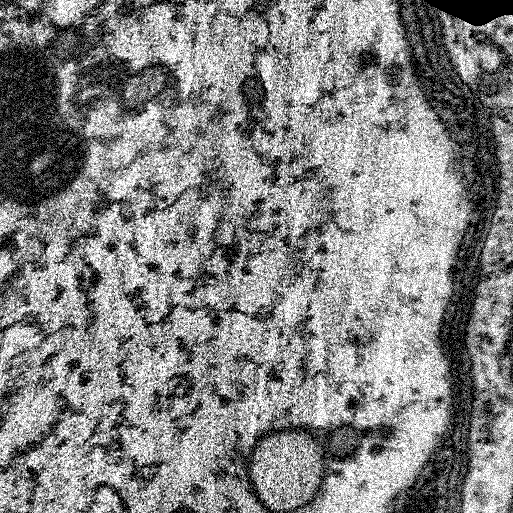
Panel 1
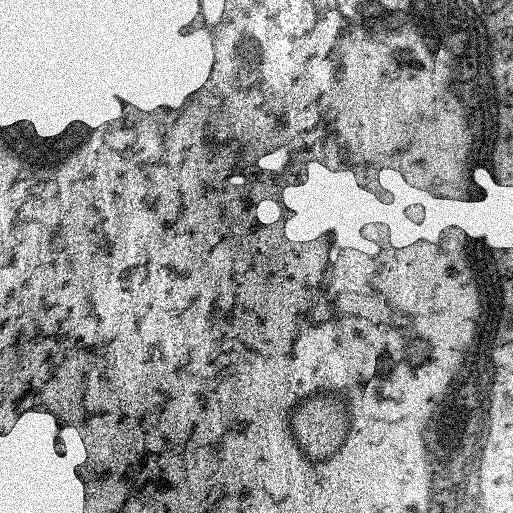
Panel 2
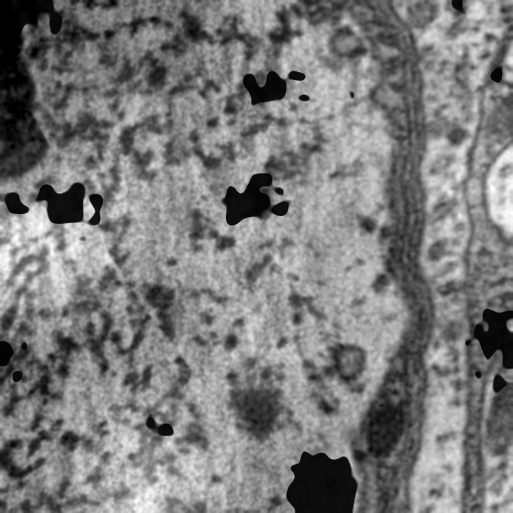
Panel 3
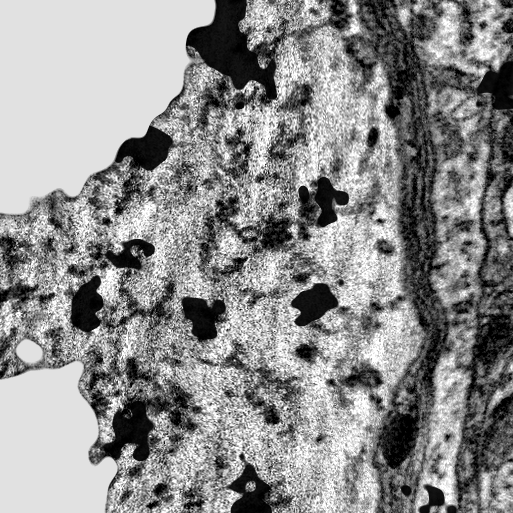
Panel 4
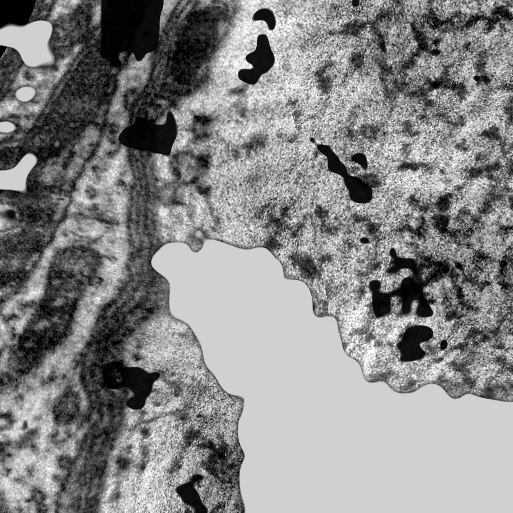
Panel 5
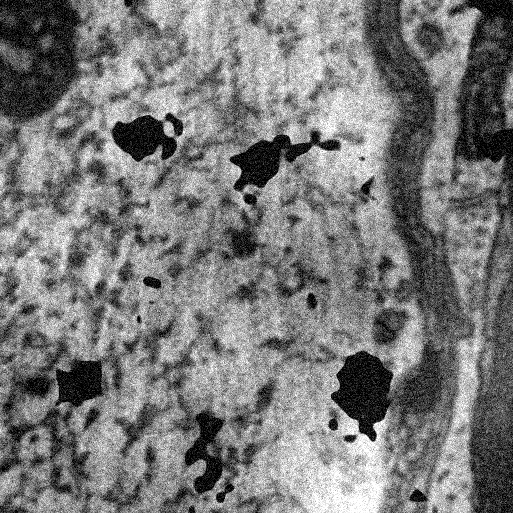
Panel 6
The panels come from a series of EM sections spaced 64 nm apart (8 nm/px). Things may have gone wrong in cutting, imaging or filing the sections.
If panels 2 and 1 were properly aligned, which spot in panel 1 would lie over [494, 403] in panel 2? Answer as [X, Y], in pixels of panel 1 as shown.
[468, 492]

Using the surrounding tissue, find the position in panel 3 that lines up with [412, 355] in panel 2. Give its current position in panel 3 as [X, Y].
[342, 363]

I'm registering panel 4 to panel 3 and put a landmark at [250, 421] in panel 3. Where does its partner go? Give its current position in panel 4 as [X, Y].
[274, 433]

